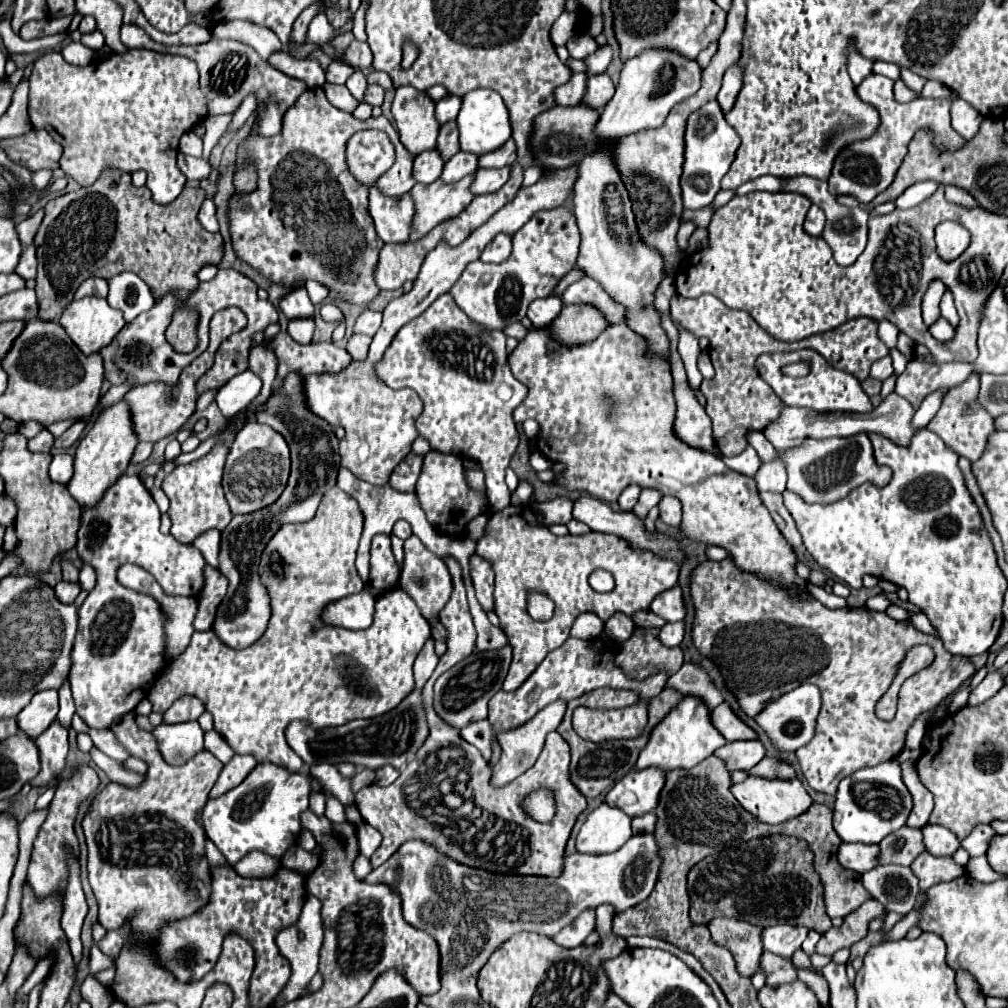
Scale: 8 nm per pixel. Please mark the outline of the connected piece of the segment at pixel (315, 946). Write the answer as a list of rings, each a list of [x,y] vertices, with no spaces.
[[[306,897],[304,911],[302,911],[302,915],[298,919],[298,925],[296,927],[294,925],[286,927],[286,931],[280,931],[278,937],[276,937],[276,945],[278,945],[280,953],[284,957],[288,957],[288,961],[290,961],[292,977],[290,977],[290,981],[276,999],[275,1007],[281,1007],[288,1002],[311,994],[308,983],[318,971],[318,951],[322,947],[322,917],[320,917],[320,911],[322,911],[322,903],[316,897]]]

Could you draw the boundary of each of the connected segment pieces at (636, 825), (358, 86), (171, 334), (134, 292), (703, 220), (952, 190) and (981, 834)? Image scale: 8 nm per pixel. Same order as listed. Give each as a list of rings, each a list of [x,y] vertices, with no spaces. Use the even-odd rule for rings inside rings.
[[[646,813],[646,815],[634,817],[632,819],[632,833],[640,835],[640,833],[646,833],[646,831],[654,831],[654,823],[656,823],[656,815],[654,813]]]
[[[354,69],[354,73],[348,77],[348,81],[346,81],[346,87],[350,89],[350,93],[362,103],[362,95],[364,95],[364,91],[366,91],[366,77],[364,77],[364,73],[360,71],[360,69]]]
[[[178,309],[176,315],[172,317],[170,327],[166,329],[168,343],[176,351],[190,353],[198,343],[198,339],[196,339],[196,323],[198,323],[198,315],[194,311]]]
[[[130,271],[118,273],[108,279],[108,303],[124,313],[126,323],[130,323],[140,313],[148,311],[154,305],[154,297],[150,295],[150,287]]]
[[[704,207],[704,209],[698,209],[698,211],[686,209],[684,215],[682,215],[682,219],[692,219],[696,223],[696,227],[708,227],[712,213],[714,213],[712,207]]]
[[[948,185],[944,187],[944,193],[946,193],[946,199],[950,199],[950,203],[956,203],[960,207],[978,207],[976,199],[972,195],[968,195],[964,189],[960,187],[954,187],[954,185]]]
[[[978,825],[974,831],[962,841],[962,847],[970,853],[970,857],[978,857],[986,853],[986,845],[990,841],[990,835],[994,835],[994,829],[990,825]]]

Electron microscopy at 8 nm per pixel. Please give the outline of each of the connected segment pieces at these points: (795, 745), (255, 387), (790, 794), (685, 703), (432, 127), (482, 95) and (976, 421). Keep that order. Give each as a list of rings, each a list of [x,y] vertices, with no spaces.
[[[800,685],[794,691],[784,693],[782,697],[766,703],[758,715],[754,715],[754,721],[758,729],[770,739],[776,751],[780,753],[794,753],[796,749],[804,747],[812,735],[814,735],[814,725],[816,717],[820,711],[820,691],[814,685]]]
[[[250,369],[234,375],[216,393],[216,403],[222,415],[230,419],[238,411],[242,411],[260,393],[260,387],[262,387],[262,381]]]
[[[748,775],[746,781],[732,785],[730,791],[748,813],[752,813],[758,821],[762,821],[766,825],[780,825],[788,819],[794,819],[796,815],[802,815],[812,805],[810,795],[806,793],[806,789],[802,787],[802,783],[798,779],[780,781],[780,779],[762,779],[762,777]]]
[[[684,697],[676,709],[672,709],[650,733],[646,747],[640,751],[634,769],[646,767],[662,767],[662,771],[672,769],[692,769],[706,757],[710,757],[718,747],[726,743],[726,739],[712,727],[710,711],[702,705],[700,699]]]
[[[398,87],[392,101],[392,115],[400,141],[412,155],[436,147],[440,127],[434,117],[434,101],[426,93],[414,87]]]
[[[476,89],[476,91],[466,93],[462,97],[462,109],[458,113],[456,125],[460,131],[460,149],[474,155],[496,151],[510,139],[510,133],[512,133],[510,121],[508,121],[508,109],[502,97],[492,89]]]
[[[973,373],[962,384],[952,387],[943,399],[940,410],[928,423],[926,429],[938,433],[938,437],[950,447],[956,455],[966,457],[970,461],[976,461],[988,441],[990,431],[994,431],[994,419],[990,413],[978,403],[980,388],[980,376]]]

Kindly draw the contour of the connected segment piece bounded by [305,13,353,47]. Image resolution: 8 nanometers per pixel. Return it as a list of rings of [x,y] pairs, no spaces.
[[[318,13],[314,19],[312,19],[312,23],[310,23],[310,27],[308,27],[308,32],[306,36],[306,44],[314,43],[314,45],[318,45],[318,47],[322,47],[324,43],[328,43],[328,41],[332,41],[334,37],[338,37],[338,35],[350,32],[353,28],[353,19],[350,18],[349,21],[341,28],[340,30],[334,29],[330,23],[328,23],[328,19],[326,19],[326,15],[324,13]]]

